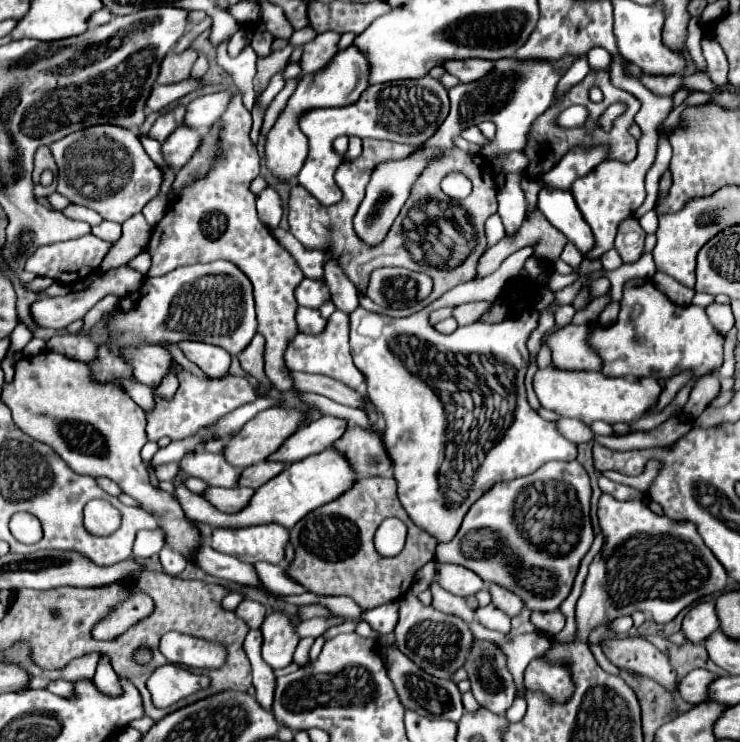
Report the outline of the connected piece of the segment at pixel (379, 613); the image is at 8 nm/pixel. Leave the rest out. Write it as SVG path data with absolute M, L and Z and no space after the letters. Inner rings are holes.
M393 601L393 603L379 605L375 609L365 611L363 617L379 635L385 635L385 633L391 633L397 625L397 609L399 609L399 605Z

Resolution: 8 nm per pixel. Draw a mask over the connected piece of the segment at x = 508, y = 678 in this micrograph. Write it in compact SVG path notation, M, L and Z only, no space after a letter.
M475 639L473 645L471 645L471 653L469 653L463 669L467 671L467 679L471 683L473 697L485 709L489 709L489 711L493 711L497 715L503 715L511 707L517 689L515 689L515 683L513 683L513 675L511 675L511 671L507 667L507 655L503 653L503 649L497 643Z

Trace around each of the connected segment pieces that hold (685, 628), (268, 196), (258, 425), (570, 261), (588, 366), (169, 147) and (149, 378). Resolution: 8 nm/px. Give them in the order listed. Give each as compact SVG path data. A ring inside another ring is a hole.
M699 603L699 605L691 607L691 611L685 615L683 625L681 625L683 635L691 643L705 641L717 629L719 629L719 621L717 621L713 603Z
M263 189L257 195L257 213L259 213L259 219L263 219L263 223L269 225L269 229L275 229L279 225L283 207L281 207L279 195L273 189Z
M287 407L265 409L265 411L257 413L253 419L245 423L243 429L237 431L227 441L227 445L223 449L223 457L227 457L227 463L235 465L237 469L245 469L245 467L255 465L259 461L265 461L271 453L275 453L279 449L279 445L283 443L285 437L289 437L291 433L297 431L301 421L303 421L303 413L299 413L295 409L287 409Z
M567 241L565 249L563 249L563 253L561 253L561 259L563 259L567 265L571 265L571 267L579 267L579 263L583 261L581 253L577 251L577 247L575 247L571 241Z
M567 325L547 337L551 349L551 365L567 371L599 371L601 359L587 345L589 325Z
M189 127L175 129L167 137L167 141L161 143L163 161L167 161L167 167L175 171L181 169L191 159L191 155L197 151L199 139L201 139L201 133L195 129L189 129Z
M159 345L125 349L123 353L133 367L135 379L139 383L149 385L151 389L155 389L161 383L161 379L171 371L171 365L173 365L171 353Z

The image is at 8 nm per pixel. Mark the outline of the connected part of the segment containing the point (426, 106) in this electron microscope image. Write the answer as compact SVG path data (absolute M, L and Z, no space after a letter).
M433 77L421 79L403 79L403 81L389 81L379 85L369 85L357 103L347 107L323 107L323 109L309 109L299 115L299 129L309 141L309 155L305 165L299 173L299 183L321 203L331 205L341 199L341 191L335 185L334 175L342 163L342 156L334 152L333 142L339 135L345 137L361 137L361 139L387 139L395 143L409 143L419 145L425 143L439 125L445 121L449 113L449 97L447 89Z

